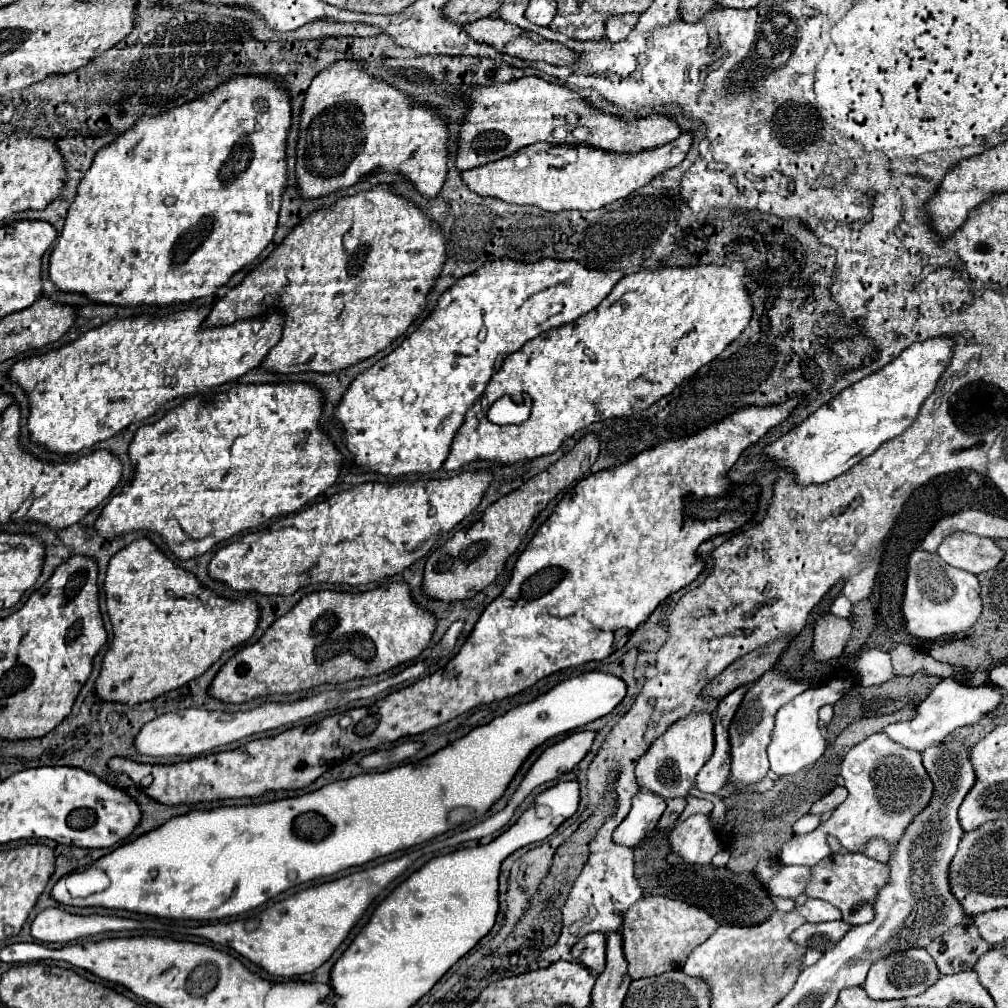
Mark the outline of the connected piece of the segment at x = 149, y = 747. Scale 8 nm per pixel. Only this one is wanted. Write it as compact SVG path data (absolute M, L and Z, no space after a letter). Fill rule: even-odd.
M415 662L411 666L407 666L403 672L381 680L377 684L369 684L369 686L359 686L355 690L347 690L347 692L339 692L339 690L325 690L319 694L311 694L307 698L295 700L295 702L265 702L253 710L239 710L239 712L223 712L223 710L203 710L203 708L183 708L183 710L175 710L175 712L167 712L151 722L147 722L141 732L135 738L135 748L139 754L147 754L147 756L201 756L217 746L225 746L231 742L237 742L241 738L271 730L271 728L279 728L285 724L295 724L303 718L309 718L317 712L325 712L325 710L333 710L339 706L345 706L347 702L359 700L359 698L371 698L383 690L387 690L389 686L397 686L405 680L417 680L421 674L427 672L425 662Z

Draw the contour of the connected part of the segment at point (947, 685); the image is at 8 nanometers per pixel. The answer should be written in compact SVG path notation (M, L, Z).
M943 678L929 692L929 696L919 704L917 716L913 720L909 720L909 722L895 722L895 724L883 728L881 732L891 736L891 740L895 740L897 744L903 744L909 750L925 752L927 746L935 746L935 744L945 742L945 738L953 730L979 722L985 714L989 714L1001 702L1003 691L1003 688L997 686L972 687L959 684L955 678Z

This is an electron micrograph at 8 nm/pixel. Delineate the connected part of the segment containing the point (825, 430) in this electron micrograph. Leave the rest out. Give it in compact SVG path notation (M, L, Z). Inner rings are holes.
M949 336L911 344L885 368L851 384L799 426L769 444L765 454L779 466L795 472L799 484L821 484L843 474L845 468L855 466L883 442L903 434L917 420L919 408L947 370L953 348L955 342Z

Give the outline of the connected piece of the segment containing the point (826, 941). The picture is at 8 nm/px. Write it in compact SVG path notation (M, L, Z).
M843 920L821 922L821 924L803 924L791 934L791 940L795 940L799 946L825 952L835 942L839 942L847 934L849 928L853 928L853 926Z

